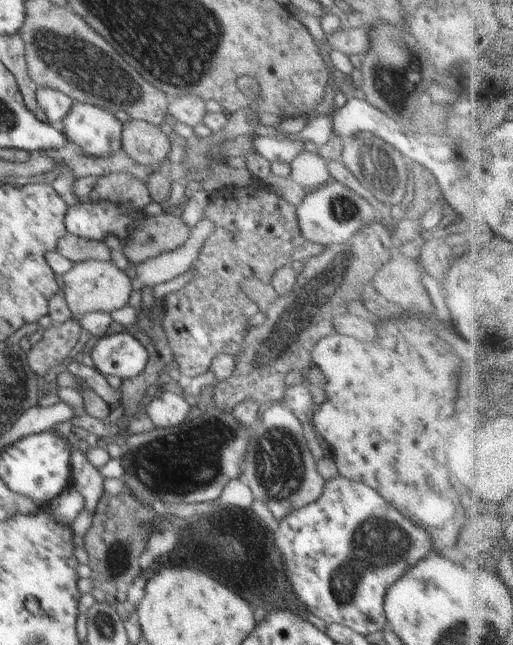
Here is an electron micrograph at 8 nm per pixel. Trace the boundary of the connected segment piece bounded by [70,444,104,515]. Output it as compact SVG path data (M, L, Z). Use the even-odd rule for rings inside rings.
M73 444L71 456L71 478L72 483L82 498L85 500L85 507L88 514L94 514L97 502L104 494L102 474L92 466L84 450L79 444Z

